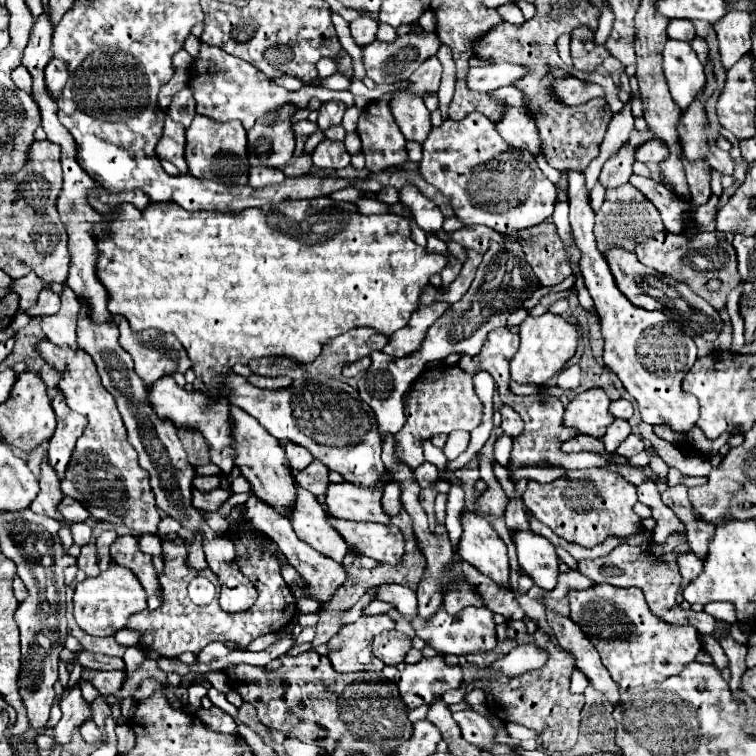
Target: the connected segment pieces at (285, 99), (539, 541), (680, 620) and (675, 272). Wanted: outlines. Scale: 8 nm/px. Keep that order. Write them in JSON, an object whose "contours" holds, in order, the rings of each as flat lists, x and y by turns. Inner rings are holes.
{"contours":[[[202,43,200,55,194,59,190,67,190,85,196,99,196,113,202,113,206,117,212,117,216,121,230,121,238,119,246,129,252,129,256,119,260,117,270,117,274,119,284,105,294,105,296,109,306,109,310,99,320,99,322,102,331,100,341,100,346,107,354,106,354,96,348,91,334,91,323,87,306,85,300,91,286,91,278,85,272,85,270,79,258,71,254,65,232,57,224,53,218,47]],[[532,531,526,533,514,533,512,535,516,549,518,549,518,563,524,573,528,573,534,583,546,591,556,587,556,579,560,575,558,571,558,555,554,545]],[[680,535,670,537,664,545,656,545,654,541,638,545,638,547,620,543,606,557,578,561,578,571,582,575,586,575,588,579,592,579,594,583,610,583,610,585,616,585,616,587,632,587,632,585,640,587,646,595,646,601,648,601,652,613,658,613,658,617,662,617,664,621,670,621,674,625,692,625,700,633,712,635,714,629,716,629,716,621,714,621,712,615,708,615,706,611,682,609,680,603,676,601,676,595,678,595,680,585,682,585,682,575,678,571,676,555,686,551,686,549,688,549,686,539,680,537]],[[668,231,656,233,646,243,638,243,635,254,640,263,670,275,678,281,684,281,696,295,702,295,714,309,722,311,726,309,726,297,728,293,738,287,740,275,736,271,736,251,732,247,732,233,720,233,720,231,700,231,694,241,686,241,682,235,674,235],[706,275,714,275,722,281,722,289,718,293,706,291]]]}

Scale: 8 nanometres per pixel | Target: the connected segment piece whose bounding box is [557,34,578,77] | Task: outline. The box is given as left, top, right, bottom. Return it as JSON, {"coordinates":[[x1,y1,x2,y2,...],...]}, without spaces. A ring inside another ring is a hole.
{"coordinates":[[564,34,560,36,557,40,557,49,561,59,569,68,569,71,570,71,569,74,576,77,576,73,578,73,578,70,574,67,572,62,570,42,571,42,570,35]]}

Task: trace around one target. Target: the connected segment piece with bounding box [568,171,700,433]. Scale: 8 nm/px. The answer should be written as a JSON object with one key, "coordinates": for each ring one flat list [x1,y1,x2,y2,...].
{"coordinates":[[568,171,568,203,570,203,570,225,576,247,580,251,580,271,584,283,594,299,596,311,602,319,602,335,604,335,604,363,614,371,614,375,622,381,624,389,638,401,642,421,650,425,668,425,678,433,686,433,696,427,700,417,698,399,690,393,682,391,682,379,696,361,696,345,694,341,674,325,664,313,646,311,634,307,616,287,614,275,610,273,606,257,598,251,594,239,594,211,590,209,584,175,580,171]]}

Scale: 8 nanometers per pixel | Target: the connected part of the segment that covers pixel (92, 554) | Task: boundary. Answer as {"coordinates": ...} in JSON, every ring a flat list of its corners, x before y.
{"coordinates":[[88,543,82,547,82,553,78,557,78,567,86,573,86,577,94,577,100,573,98,569,98,557,96,557,96,545]]}

